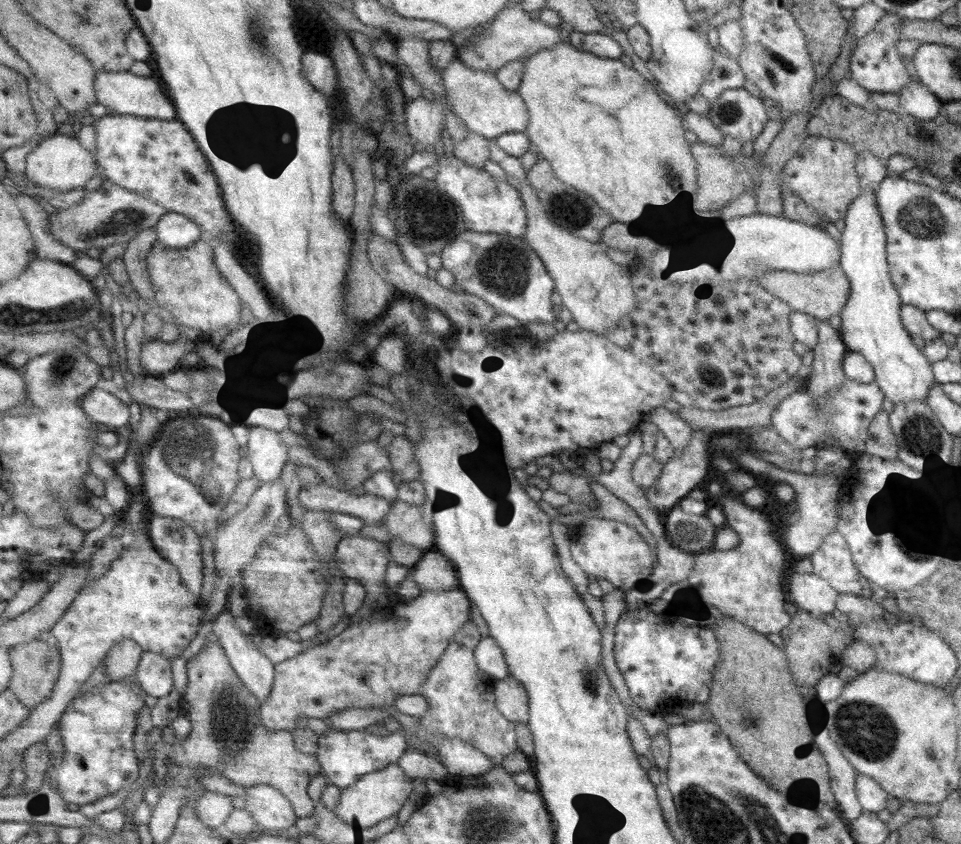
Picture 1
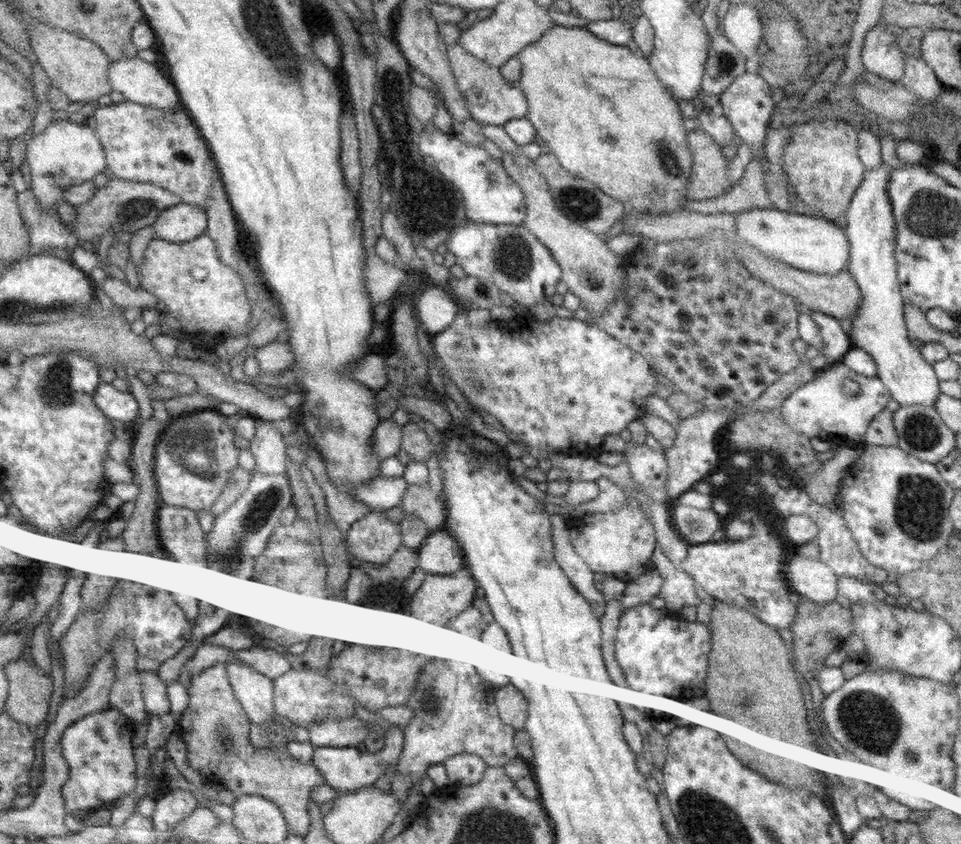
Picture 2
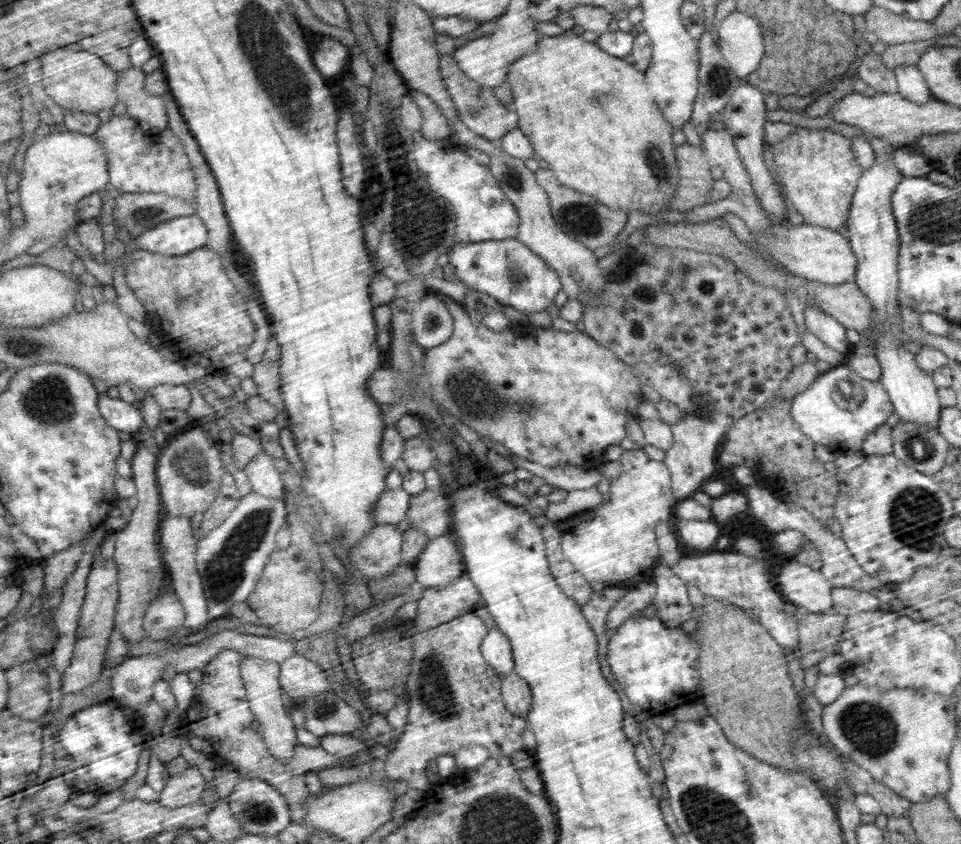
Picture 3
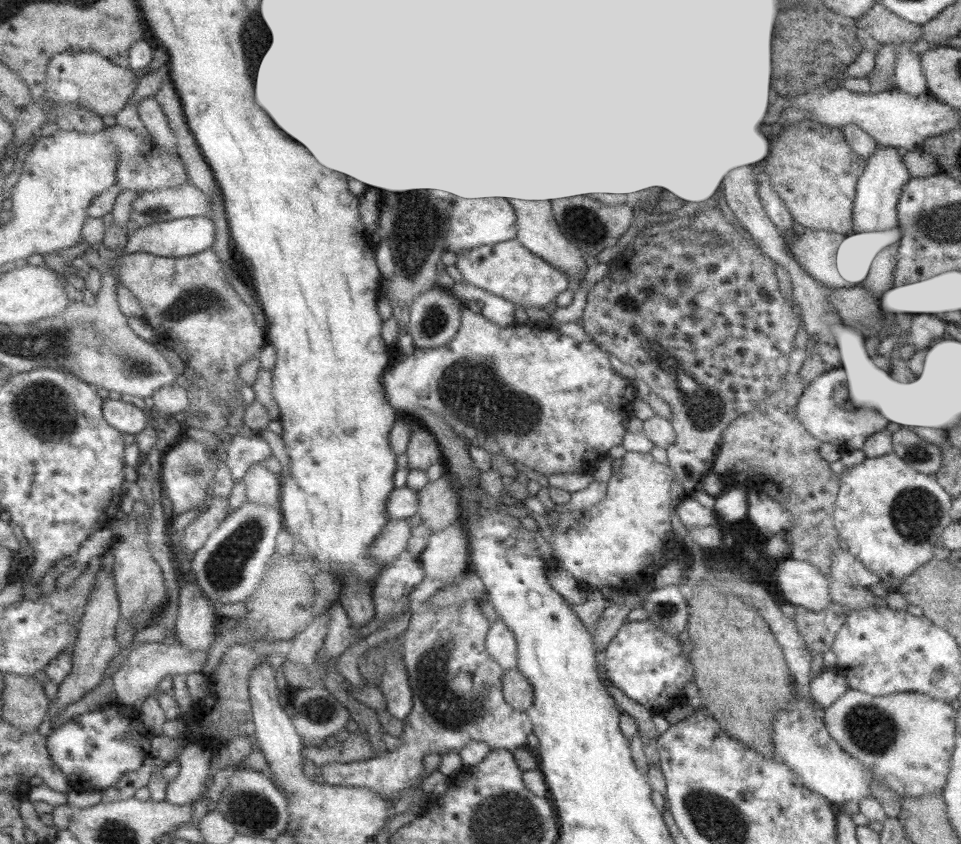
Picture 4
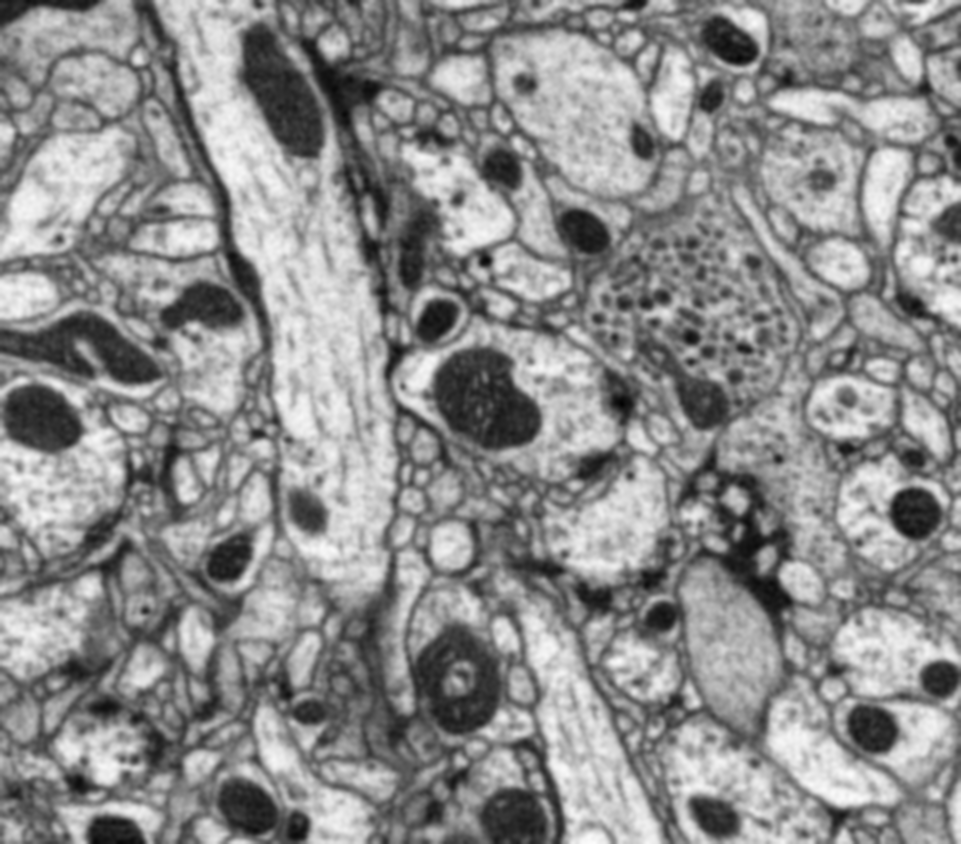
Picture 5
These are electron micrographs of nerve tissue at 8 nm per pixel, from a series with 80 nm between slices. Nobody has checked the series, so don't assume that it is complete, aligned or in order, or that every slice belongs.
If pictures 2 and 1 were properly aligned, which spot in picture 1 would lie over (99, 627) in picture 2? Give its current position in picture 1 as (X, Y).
(102, 615)

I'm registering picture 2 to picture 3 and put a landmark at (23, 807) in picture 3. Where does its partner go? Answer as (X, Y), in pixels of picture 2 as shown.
(19, 821)

